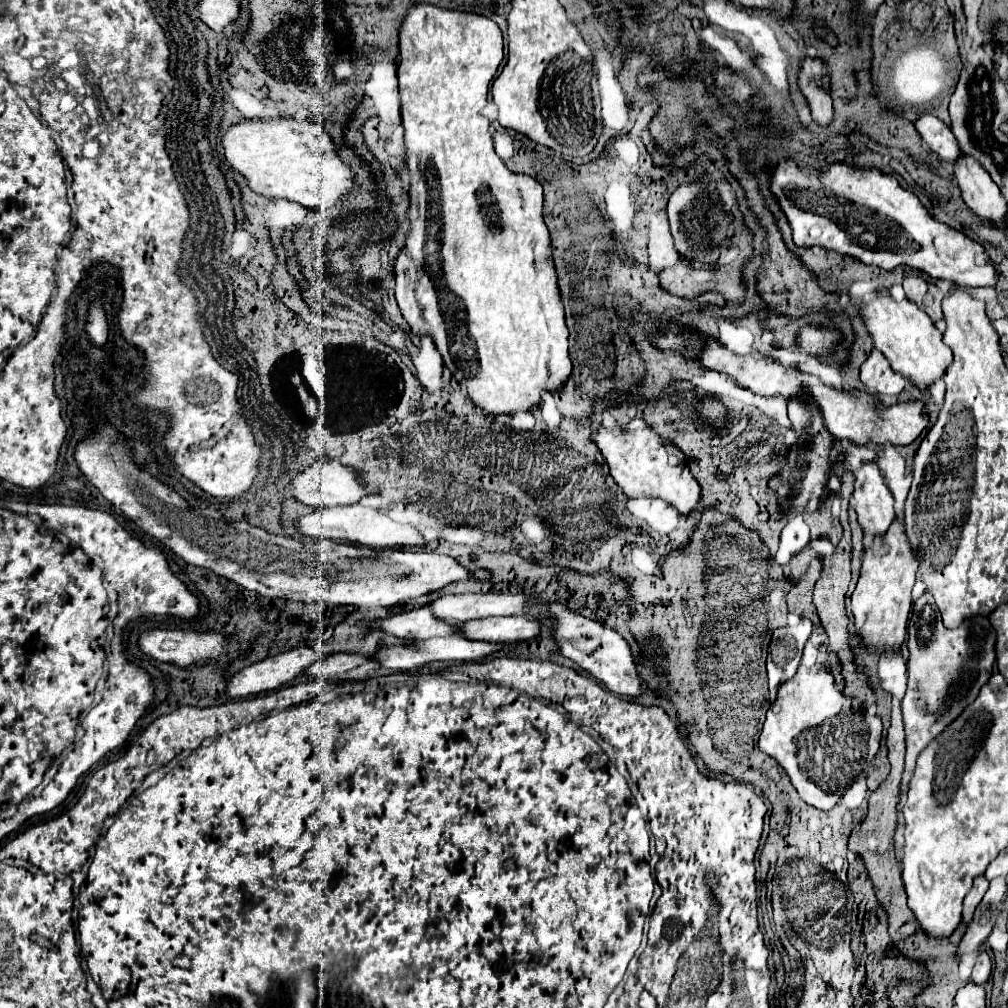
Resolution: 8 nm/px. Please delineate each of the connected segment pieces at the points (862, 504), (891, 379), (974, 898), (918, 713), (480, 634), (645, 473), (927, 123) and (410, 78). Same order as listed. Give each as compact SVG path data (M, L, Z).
M868 461L854 471L852 501L864 533L878 535L888 529L896 517L894 497L874 461Z
M872 349L872 355L864 361L860 379L870 391L876 391L880 395L900 395L906 385L906 379L902 375L894 375L888 359L876 349Z
M980 875L980 877L976 877L974 879L974 885L972 885L972 889L970 889L970 893L966 895L966 899L964 899L964 913L962 913L962 921L964 923L970 923L972 921L972 913L974 913L974 909L976 909L976 905L982 901L982 897L984 897L984 893L988 891L988 879L984 877L984 875Z
M922 593L908 623L908 689L902 699L902 713L906 725L906 767L902 777L902 793L912 779L914 763L920 751L976 699L980 687L988 683L996 661L996 631L982 615L964 619L956 629L946 629L942 615L930 593Z
M488 617L460 623L460 633L470 639L484 639L492 643L512 643L534 639L542 629L538 617Z
M634 419L620 429L620 435L614 435L612 429L600 429L594 433L592 443L604 455L610 477L628 497L660 497L676 507L680 513L688 515L700 501L700 485L688 469L688 459L672 441L664 439L644 419Z
M924 113L914 121L916 131L920 133L920 137L928 143L928 147L940 157L946 159L950 163L956 163L956 159L960 157L960 147L950 131L950 127L946 127L938 117Z
M414 5L408 9L408 15L400 27L400 67L398 67L398 81L400 81L400 101L402 101L402 119L404 119L404 145L406 145L406 165L410 171L410 207L408 207L408 221L410 231L406 237L406 245L400 251L394 271L396 271L396 301L410 323L412 333L416 335L430 335L444 359L444 365L452 371L462 385L466 385L468 395L476 407L488 411L492 415L512 415L518 411L528 411L532 405L540 403L542 389L558 391L562 383L572 373L572 361L568 355L568 329L564 323L564 307L560 301L558 285L556 285L556 271L550 257L550 233L542 219L542 185L528 177L512 173L496 155L492 143L490 123L482 115L486 101L488 101L488 87L496 75L498 65L504 59L502 51L502 33L498 25L482 15L474 13L458 13L438 9L434 5Z

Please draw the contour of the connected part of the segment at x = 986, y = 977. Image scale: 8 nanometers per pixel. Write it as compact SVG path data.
M982 951L982 953L978 955L976 967L974 967L974 971L972 971L972 981L974 981L976 985L986 985L986 983L990 981L990 977L992 977L992 961L990 961L988 953Z

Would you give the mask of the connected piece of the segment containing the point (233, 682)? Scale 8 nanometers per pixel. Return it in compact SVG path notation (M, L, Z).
M300 647L276 657L268 657L236 673L228 683L228 697L244 699L250 695L280 689L320 659L322 655L312 647Z

